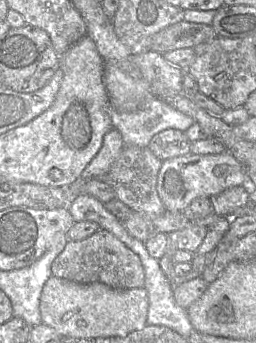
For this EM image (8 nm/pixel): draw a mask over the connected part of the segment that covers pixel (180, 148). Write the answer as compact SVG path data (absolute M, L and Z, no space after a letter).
M166 129L152 137L148 148L158 159L165 161L190 154L191 143L185 132Z

